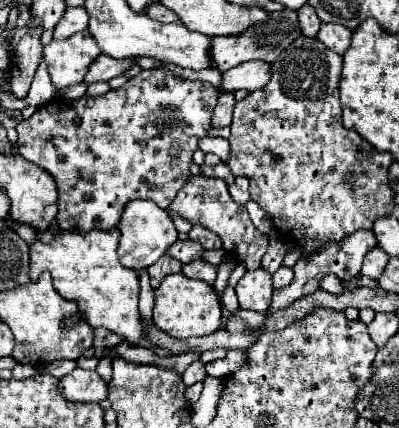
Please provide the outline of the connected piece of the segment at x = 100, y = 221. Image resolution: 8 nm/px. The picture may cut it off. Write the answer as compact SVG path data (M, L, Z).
M164 67L140 71L120 89L100 97L82 97L78 101L62 97L52 99L16 127L18 151L24 159L36 163L54 177L60 195L56 221L64 231L82 235L92 229L108 231L118 227L120 211L124 211L128 201L150 199L162 209L172 203L190 175L192 153L198 149L198 141L212 129L212 111L218 95L220 91L210 83L184 79Z

